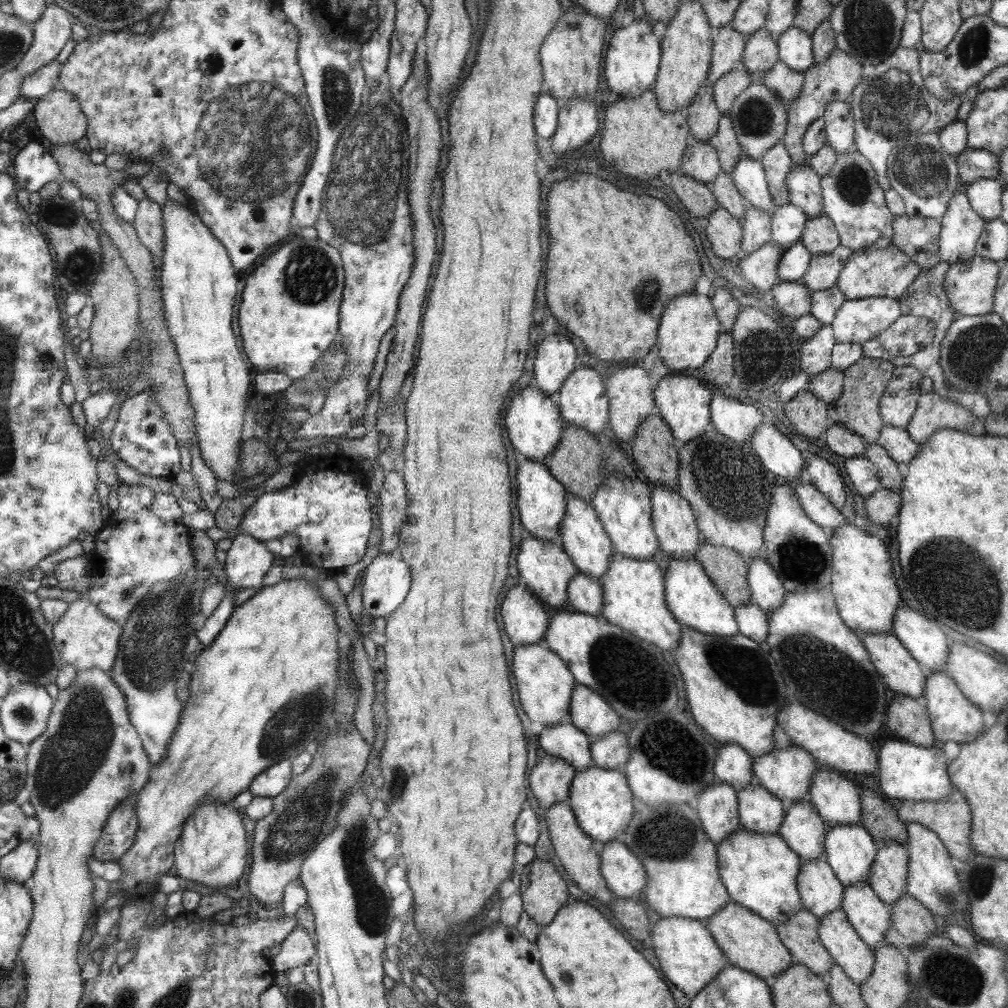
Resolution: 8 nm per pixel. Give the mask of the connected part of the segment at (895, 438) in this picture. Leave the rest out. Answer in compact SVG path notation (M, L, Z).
M882 426L876 443L882 446L887 451L887 455L896 463L907 464L919 452L918 444L912 441L904 428Z

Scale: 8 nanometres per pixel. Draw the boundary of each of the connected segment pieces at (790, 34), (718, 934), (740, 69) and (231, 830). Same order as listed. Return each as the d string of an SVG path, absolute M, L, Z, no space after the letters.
M789 27L776 39L779 44L779 60L794 71L803 73L813 64L811 35L797 27Z
M729 900L719 912L706 919L704 925L712 933L717 946L723 951L730 965L764 979L770 988L775 983L775 975L793 964L792 955L780 941L775 925L747 907Z
M737 64L736 68L731 69L713 83L713 86L711 86L713 94L715 94L713 99L715 99L717 109L721 111L721 115L730 112L737 95L744 92L752 82L745 67L742 64Z
M199 802L197 808L187 816L182 834L175 845L175 873L178 878L197 882L211 890L231 887L247 864L247 842L241 818L237 812L227 810L221 802Z

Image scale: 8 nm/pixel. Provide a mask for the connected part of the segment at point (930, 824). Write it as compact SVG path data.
M957 789L951 790L949 795L939 801L901 801L898 810L905 822L921 823L924 827L928 827L928 830L937 834L940 842L944 844L945 851L949 851L956 862L964 862L971 857L971 843L969 843L972 828L971 807L964 795Z

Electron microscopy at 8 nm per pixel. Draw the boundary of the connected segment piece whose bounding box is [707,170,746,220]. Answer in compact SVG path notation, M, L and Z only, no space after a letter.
M720 170L715 175L715 179L707 184L707 187L712 191L719 207L724 208L733 217L743 220L746 203L743 196L736 189L731 176Z

